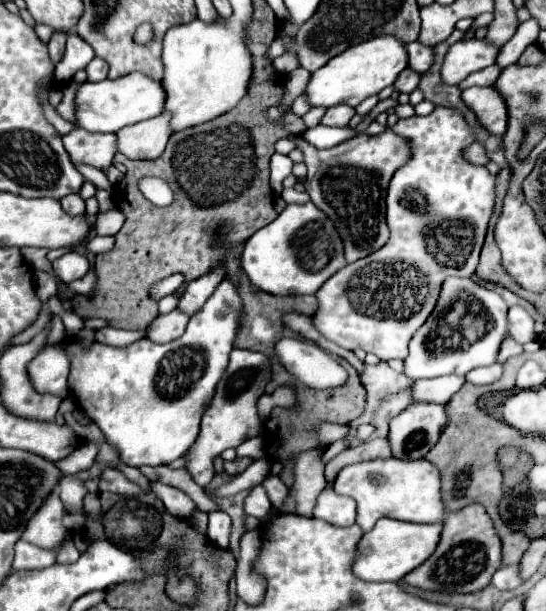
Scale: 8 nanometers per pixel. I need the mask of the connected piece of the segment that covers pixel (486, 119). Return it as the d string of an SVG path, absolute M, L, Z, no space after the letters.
M469 87L463 91L461 99L491 135L501 135L507 129L507 107L493 87Z

